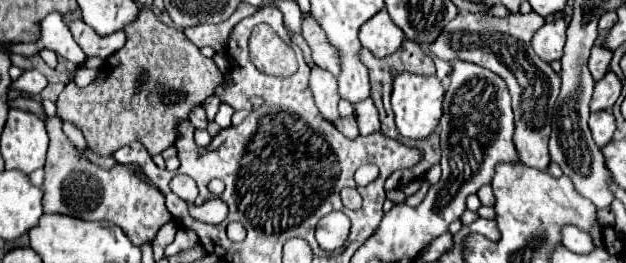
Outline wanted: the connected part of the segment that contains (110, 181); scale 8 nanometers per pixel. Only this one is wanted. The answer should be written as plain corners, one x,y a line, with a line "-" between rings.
58,116
48,118
46,128
50,134
50,148
44,166
44,212
68,214
80,220
108,220
120,226
132,244
152,244
160,226
170,222
172,216
166,212
162,192
150,186
142,168
138,164
116,164
114,168
104,170
74,148
74,144
62,132
62,122

